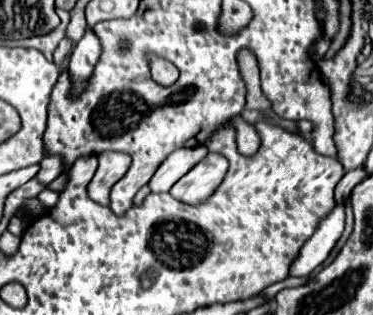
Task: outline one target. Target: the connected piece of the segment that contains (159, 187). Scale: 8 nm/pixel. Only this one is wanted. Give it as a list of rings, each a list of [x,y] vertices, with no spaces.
[[[205,145],[197,147],[181,147],[173,151],[157,169],[153,179],[149,181],[149,187],[153,193],[167,193],[185,173],[189,173],[205,155],[209,149]]]

